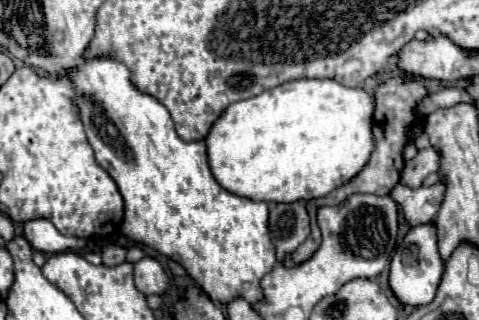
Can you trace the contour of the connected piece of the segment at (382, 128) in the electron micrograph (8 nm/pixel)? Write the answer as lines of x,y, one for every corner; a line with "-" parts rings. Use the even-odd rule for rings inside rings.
393,77
389,81
385,81
377,91
375,91
375,113
373,113
373,135
375,135
375,151
369,159
369,163
365,165
365,169
353,177
347,185
335,189
335,193
329,193
327,197
321,199
313,199
307,203
307,211
309,217
315,217
317,207
321,205
339,205
343,203
351,193
373,193
373,195
389,195
389,191
393,189
393,185
399,181
399,173
403,169
403,145
407,141
407,133
409,127
417,121
421,121
421,117
415,113
415,103
427,95
427,89
423,87
423,83
419,79
405,79
405,77
-
393,159
395,159
395,183
393,183

